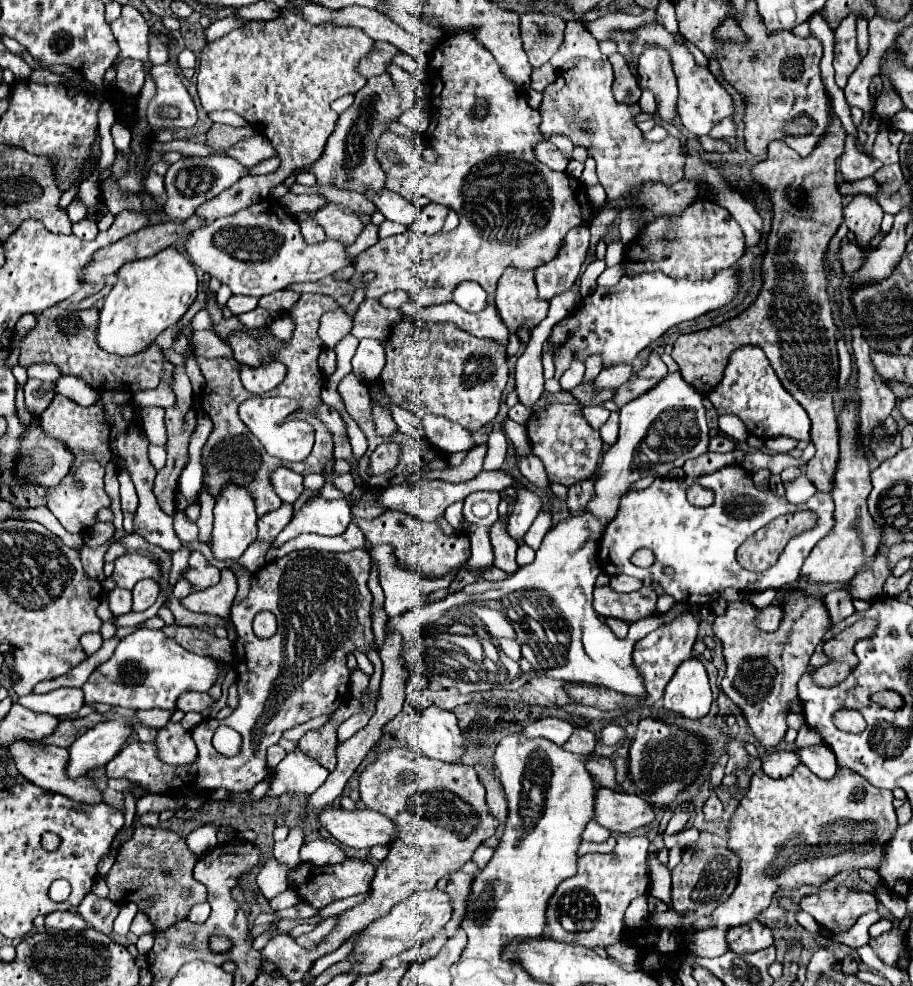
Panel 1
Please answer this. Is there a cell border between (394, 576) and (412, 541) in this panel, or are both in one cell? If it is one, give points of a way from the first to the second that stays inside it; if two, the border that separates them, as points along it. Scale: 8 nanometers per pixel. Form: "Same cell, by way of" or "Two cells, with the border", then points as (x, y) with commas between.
Two cells, with the border (372, 545), (392, 544), (392, 547), (395, 547), (398, 563), (408, 571), (417, 571)

